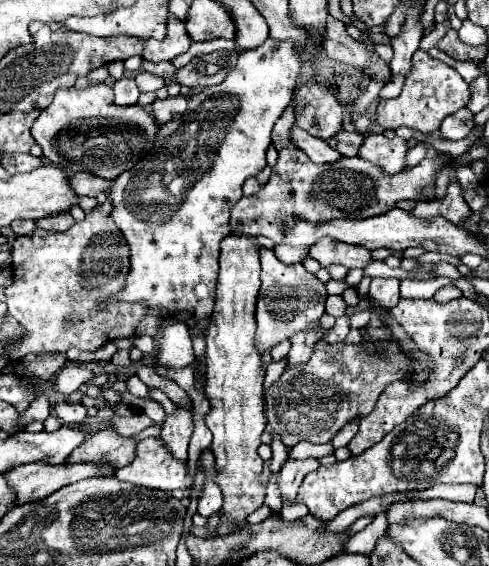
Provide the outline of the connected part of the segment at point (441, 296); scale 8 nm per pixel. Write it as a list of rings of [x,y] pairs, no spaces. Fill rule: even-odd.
[[[447,285],[446,287],[442,287],[442,289],[438,289],[438,291],[436,291],[434,301],[436,301],[436,303],[448,303],[448,301],[458,299],[461,296],[462,292],[459,289],[456,289],[453,285]]]

